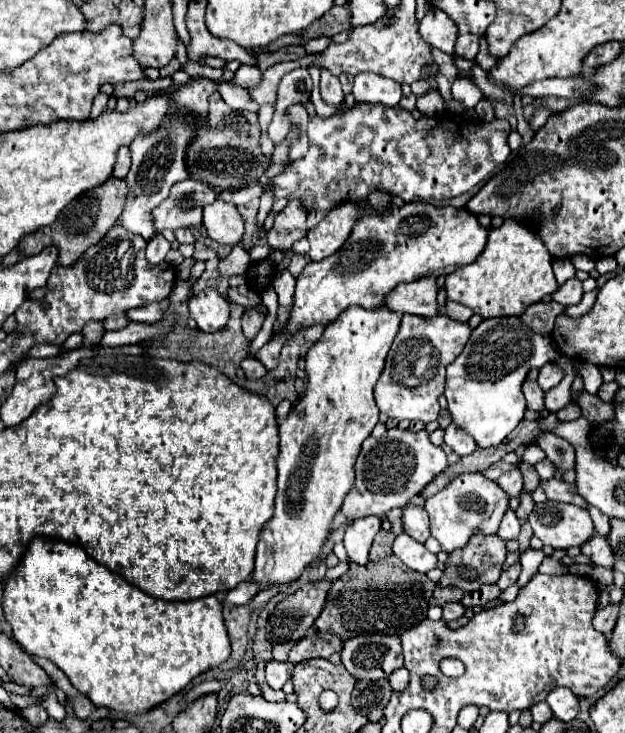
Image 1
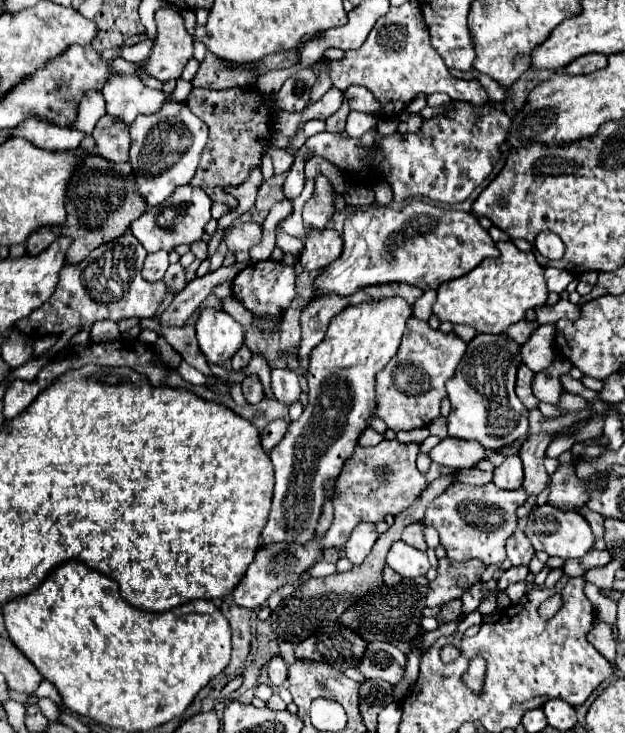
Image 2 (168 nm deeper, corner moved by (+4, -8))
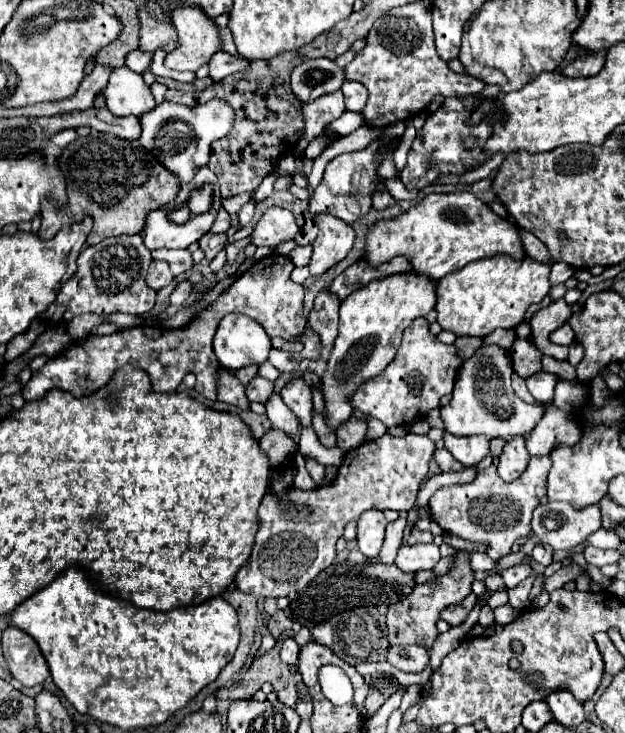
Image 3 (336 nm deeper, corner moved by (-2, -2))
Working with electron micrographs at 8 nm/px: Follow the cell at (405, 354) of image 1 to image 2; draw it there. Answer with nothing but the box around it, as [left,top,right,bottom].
[377,316,465,432]

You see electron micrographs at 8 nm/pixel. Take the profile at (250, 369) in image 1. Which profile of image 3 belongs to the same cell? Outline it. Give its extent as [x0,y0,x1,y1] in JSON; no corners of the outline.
[245,376,273,404]

